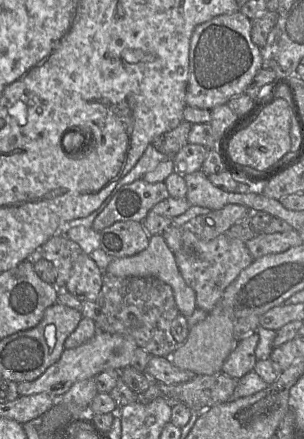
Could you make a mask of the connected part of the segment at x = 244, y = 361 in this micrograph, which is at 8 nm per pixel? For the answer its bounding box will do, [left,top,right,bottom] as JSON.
[221,332,259,379]

